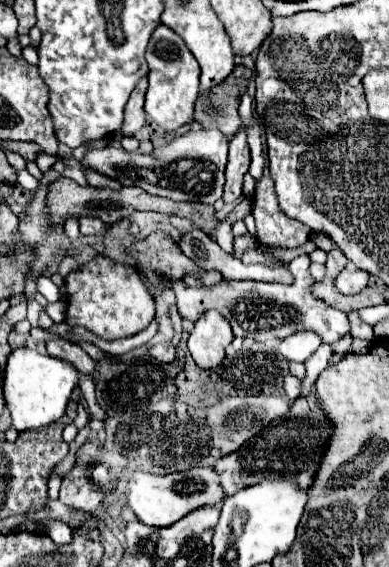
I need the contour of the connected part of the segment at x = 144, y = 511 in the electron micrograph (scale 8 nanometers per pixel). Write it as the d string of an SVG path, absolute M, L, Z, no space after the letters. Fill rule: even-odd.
M198 467L166 477L136 471L134 479L128 483L126 503L142 523L150 527L166 527L186 517L186 513L200 509L202 505L220 505L224 497L226 495L222 493L218 473L214 473L214 467Z

